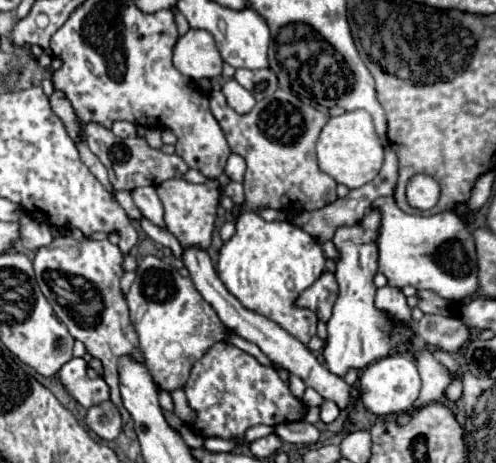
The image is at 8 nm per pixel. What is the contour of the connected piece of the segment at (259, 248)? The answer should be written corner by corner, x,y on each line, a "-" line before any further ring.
241,212
235,224
237,232
219,252
217,274
221,282
247,310
267,316
307,344
315,334
317,316
309,308
299,308
297,298
325,272
319,242
291,222
267,222
253,212

